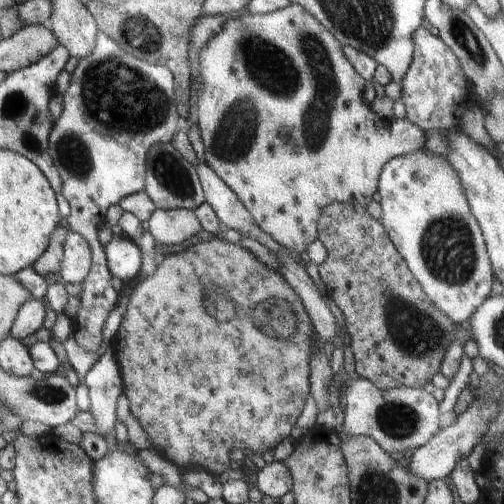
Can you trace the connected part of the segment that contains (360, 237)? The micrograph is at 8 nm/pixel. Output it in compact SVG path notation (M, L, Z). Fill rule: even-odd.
M339 202L324 207L317 222L317 238L328 254L326 260L318 265L319 274L328 290L327 296L336 302L345 316L347 343L355 356L358 376L372 381L379 389L423 389L439 372L444 353L456 338L456 325L430 302L382 223L367 208Z

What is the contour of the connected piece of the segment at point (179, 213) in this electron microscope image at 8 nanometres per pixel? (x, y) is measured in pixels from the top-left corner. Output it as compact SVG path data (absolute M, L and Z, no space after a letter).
M159 208L147 228L154 236L156 244L176 246L194 243L203 230L203 225L195 210Z

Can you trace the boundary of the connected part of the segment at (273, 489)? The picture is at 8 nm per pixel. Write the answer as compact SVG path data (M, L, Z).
M274 461L273 463L261 467L258 476L256 476L256 486L264 496L272 496L277 502L280 498L290 492L292 488L293 478L290 471L285 467L282 461Z

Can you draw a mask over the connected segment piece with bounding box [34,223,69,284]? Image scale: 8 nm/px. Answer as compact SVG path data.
M61 223L52 237L50 248L34 266L42 276L47 278L50 284L54 284L56 277L61 274L63 262L66 258L65 244L67 243L68 235L68 228L64 223Z

